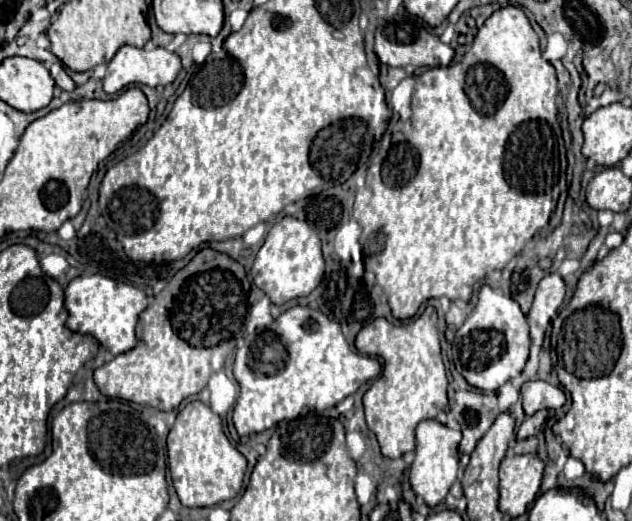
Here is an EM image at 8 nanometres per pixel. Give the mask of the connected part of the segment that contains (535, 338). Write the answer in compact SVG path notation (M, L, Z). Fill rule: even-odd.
M552 272L548 276L544 276L538 284L530 314L528 324L530 324L530 338L532 338L532 346L538 350L542 346L545 332L549 328L552 318L555 317L558 306L564 300L564 292L566 292L566 284L564 278L560 276L560 272Z

